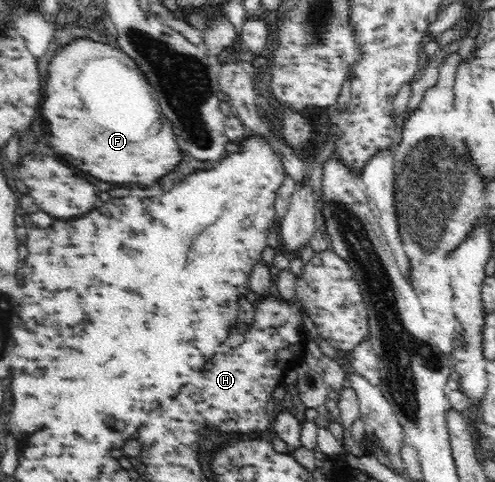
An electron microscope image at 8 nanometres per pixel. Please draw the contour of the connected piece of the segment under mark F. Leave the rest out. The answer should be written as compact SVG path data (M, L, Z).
M76 38L68 42L52 56L44 86L42 116L50 128L50 146L60 156L70 160L72 166L102 182L140 182L141 185L155 183L179 164L182 150L175 139L170 121L161 113L158 102L152 98L156 92L150 86L135 60L118 48L104 42L94 42L90 38Z

